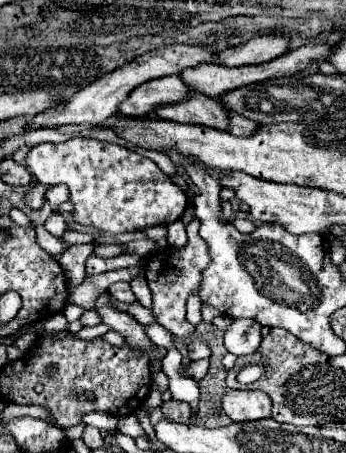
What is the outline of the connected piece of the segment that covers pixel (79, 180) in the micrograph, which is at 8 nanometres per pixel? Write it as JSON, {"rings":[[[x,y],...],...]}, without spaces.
{"rings":[[[73,137],[65,143],[41,143],[27,153],[27,167],[31,175],[37,177],[37,181],[43,185],[67,185],[71,203],[75,207],[75,223],[103,233],[127,233],[139,231],[147,225],[169,225],[177,221],[187,209],[187,195],[169,179],[169,175],[165,175],[151,159],[115,143],[103,143],[83,137]]]}

